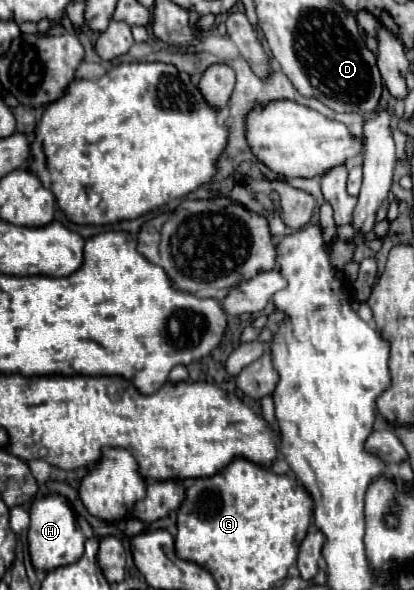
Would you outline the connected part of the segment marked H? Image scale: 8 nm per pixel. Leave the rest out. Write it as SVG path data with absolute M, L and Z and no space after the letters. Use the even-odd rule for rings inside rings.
M50 494L36 500L30 508L30 530L28 530L28 546L32 564L36 570L54 570L64 564L74 564L84 553L86 538L76 526L74 512L70 502L60 494Z

